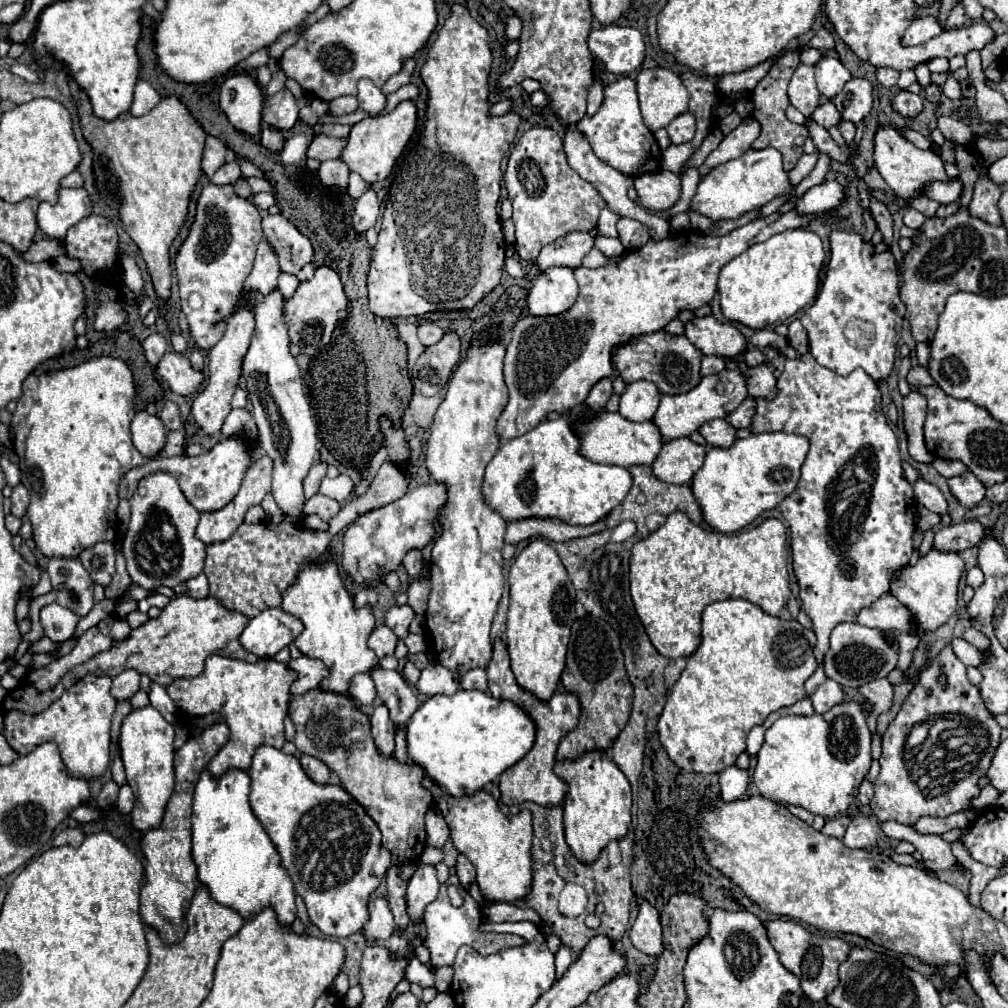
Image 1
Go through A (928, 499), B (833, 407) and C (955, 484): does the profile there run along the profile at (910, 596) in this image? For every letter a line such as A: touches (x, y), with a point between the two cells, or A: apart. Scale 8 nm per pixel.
A: apart
B: touches (894, 576)
C: apart

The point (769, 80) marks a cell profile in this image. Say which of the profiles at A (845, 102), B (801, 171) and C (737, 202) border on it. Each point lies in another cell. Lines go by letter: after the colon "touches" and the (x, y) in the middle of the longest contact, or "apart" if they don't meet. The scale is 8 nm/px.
A: apart
B: touches (796, 163)
C: touches (777, 151)

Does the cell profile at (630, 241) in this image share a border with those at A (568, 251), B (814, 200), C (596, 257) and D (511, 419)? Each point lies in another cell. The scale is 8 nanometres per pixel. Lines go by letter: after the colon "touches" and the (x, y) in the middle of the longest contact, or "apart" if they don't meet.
A: apart
B: apart
C: apart
D: touches (638, 247)

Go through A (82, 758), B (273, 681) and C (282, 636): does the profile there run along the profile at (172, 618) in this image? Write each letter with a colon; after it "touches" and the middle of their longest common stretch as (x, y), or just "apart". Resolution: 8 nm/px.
A: touches (61, 694)
B: touches (205, 662)
C: touches (243, 646)

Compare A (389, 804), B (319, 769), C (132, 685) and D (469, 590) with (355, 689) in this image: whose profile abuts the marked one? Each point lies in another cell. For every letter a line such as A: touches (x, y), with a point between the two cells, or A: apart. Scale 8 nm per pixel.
A: touches (353, 698)
B: apart
C: apart
D: apart

